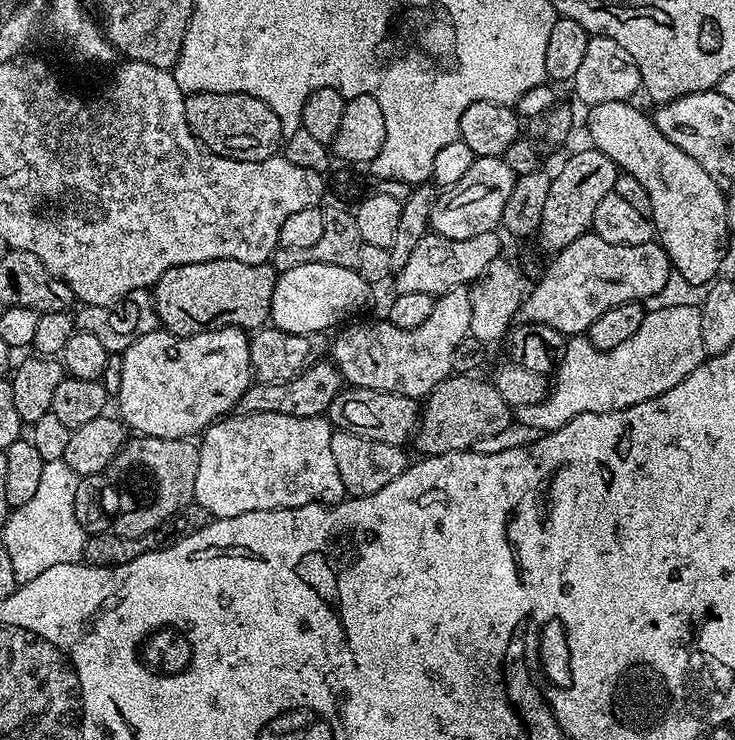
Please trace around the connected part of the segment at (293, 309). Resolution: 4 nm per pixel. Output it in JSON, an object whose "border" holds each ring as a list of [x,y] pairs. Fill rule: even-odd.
{"border":[[[322,262],[299,264],[294,266],[294,270],[277,275],[274,298],[270,302],[270,324],[290,334],[328,332],[351,321],[355,312],[367,306],[372,292],[373,285],[366,283],[355,268],[330,266]]]}

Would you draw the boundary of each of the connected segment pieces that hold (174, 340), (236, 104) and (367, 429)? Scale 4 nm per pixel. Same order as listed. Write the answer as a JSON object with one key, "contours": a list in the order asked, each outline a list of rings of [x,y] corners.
{"contours":[[[[214,328],[193,336],[173,336],[170,332],[157,330],[138,338],[138,342],[134,342],[122,354],[118,416],[133,433],[186,440],[195,437],[195,432],[196,435],[203,433],[205,428],[229,415],[239,405],[242,394],[246,394],[253,380],[250,336],[245,329]]],[[[197,92],[184,97],[186,122],[197,140],[210,152],[235,160],[265,160],[282,148],[278,114],[245,92]]],[[[345,387],[330,402],[326,413],[327,419],[337,429],[347,429],[362,438],[370,438],[374,442],[407,445],[415,437],[420,426],[422,408],[414,396],[396,396],[392,392],[379,392],[369,388]]]]}

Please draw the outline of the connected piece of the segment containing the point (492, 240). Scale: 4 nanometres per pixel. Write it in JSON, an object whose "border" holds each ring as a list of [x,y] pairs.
{"border":[[[497,231],[476,234],[468,239],[446,239],[435,234],[423,236],[414,246],[413,253],[395,273],[395,291],[399,294],[430,294],[437,298],[450,289],[465,287],[485,272],[490,262],[501,257],[500,238]]]}

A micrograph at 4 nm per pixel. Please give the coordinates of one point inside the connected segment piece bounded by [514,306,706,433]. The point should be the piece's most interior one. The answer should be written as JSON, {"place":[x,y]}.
{"place":[668,347]}

